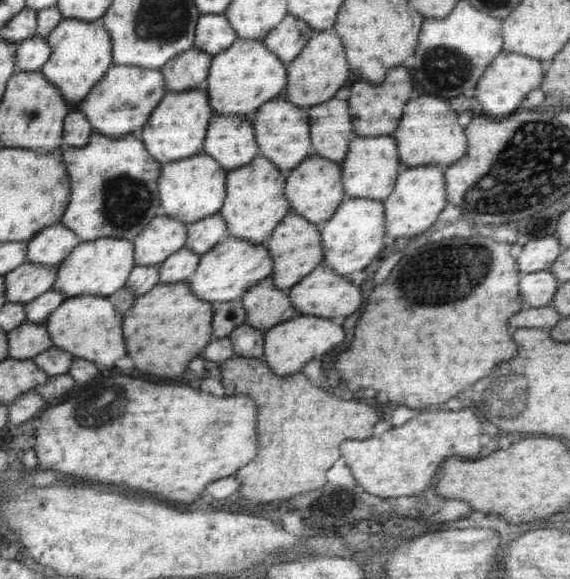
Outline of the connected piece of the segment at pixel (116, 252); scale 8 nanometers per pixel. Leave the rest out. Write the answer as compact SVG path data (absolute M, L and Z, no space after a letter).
M100 238L81 241L57 266L56 282L51 290L68 297L83 295L109 297L126 286L134 261L133 241L118 238Z

